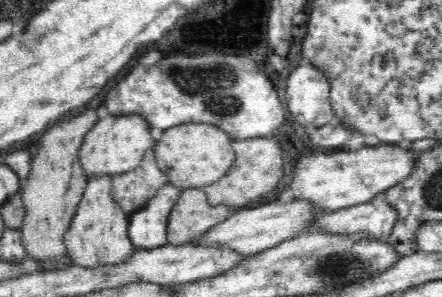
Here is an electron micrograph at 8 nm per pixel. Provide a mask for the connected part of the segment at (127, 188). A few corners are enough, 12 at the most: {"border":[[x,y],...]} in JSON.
{"border":[[150,148],[135,169],[111,178],[128,215],[168,183]]}

